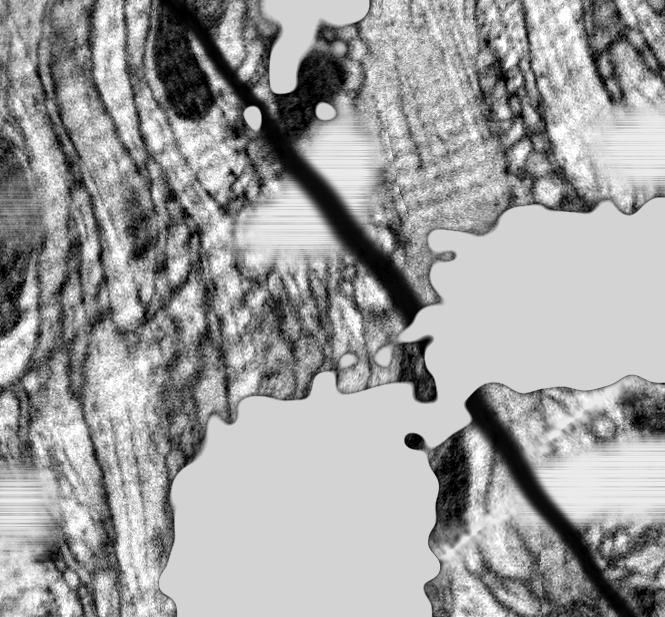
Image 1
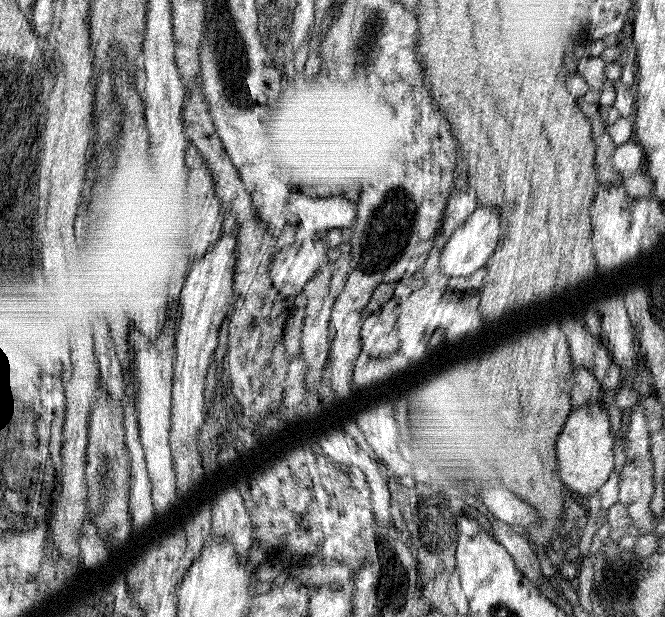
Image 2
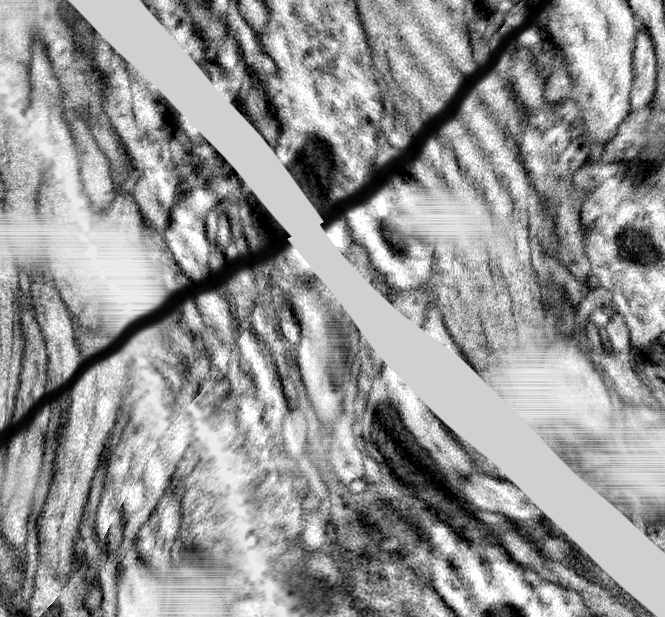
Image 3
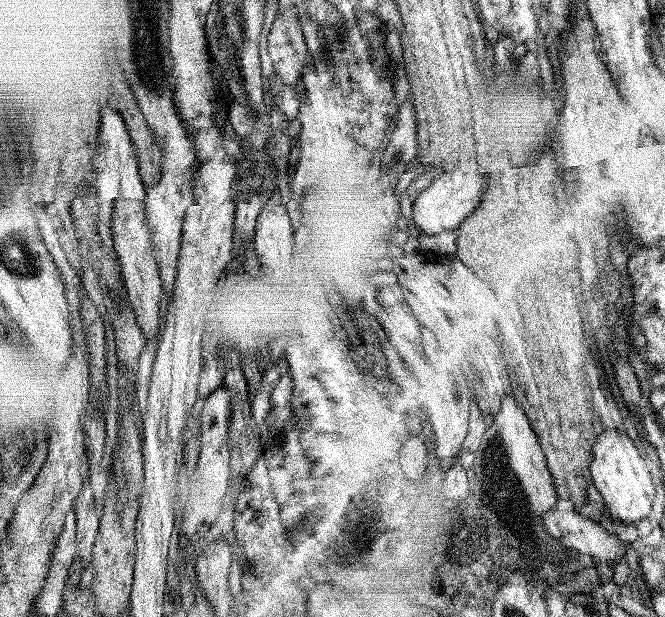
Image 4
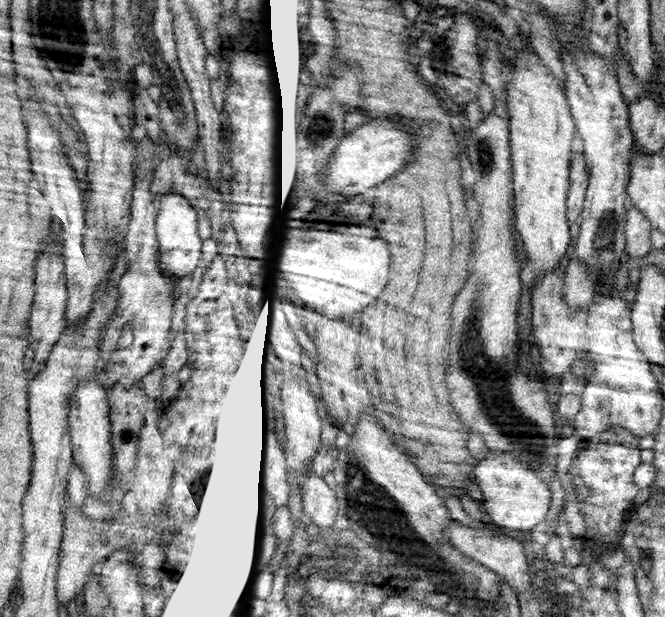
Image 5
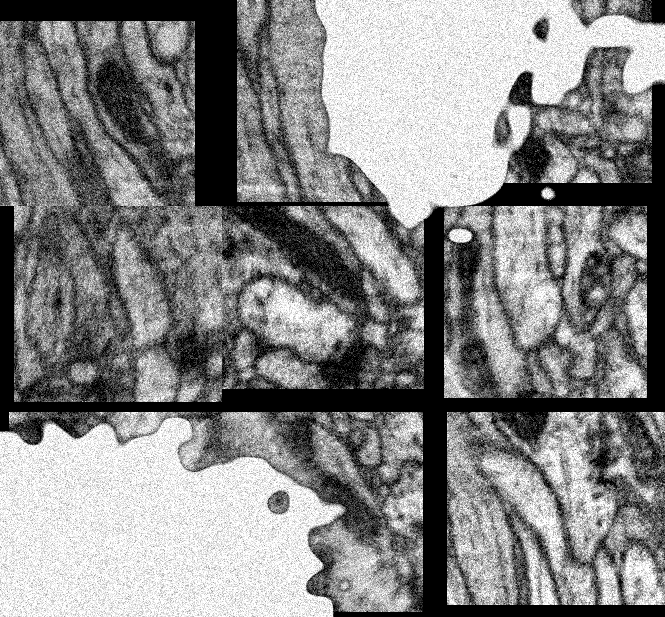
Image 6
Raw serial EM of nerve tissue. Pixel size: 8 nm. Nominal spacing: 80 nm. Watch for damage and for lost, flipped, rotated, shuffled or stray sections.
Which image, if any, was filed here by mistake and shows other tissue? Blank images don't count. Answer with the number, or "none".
none

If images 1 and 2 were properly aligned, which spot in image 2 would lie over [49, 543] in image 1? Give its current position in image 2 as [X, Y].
[87, 557]

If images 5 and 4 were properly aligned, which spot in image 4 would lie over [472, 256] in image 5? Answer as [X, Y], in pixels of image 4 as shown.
[570, 257]

